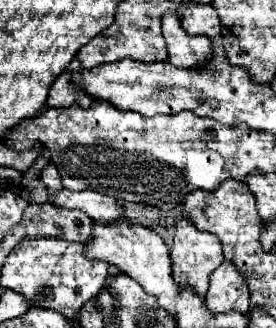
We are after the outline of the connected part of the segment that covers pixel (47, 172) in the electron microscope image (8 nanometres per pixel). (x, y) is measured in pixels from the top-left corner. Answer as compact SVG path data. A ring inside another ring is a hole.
M49 164L49 166L41 172L39 178L41 178L41 182L45 184L45 188L47 188L49 194L53 194L53 192L61 192L61 190L63 190L61 176L59 176L59 172L57 172L57 168L55 168L53 164Z

